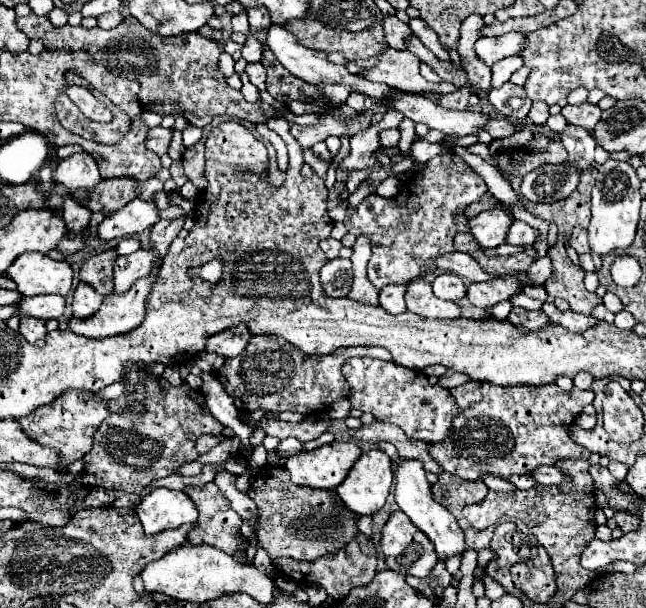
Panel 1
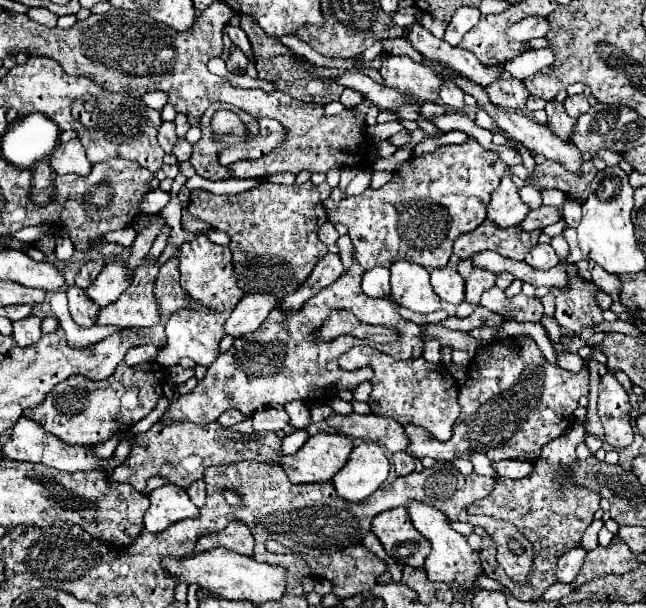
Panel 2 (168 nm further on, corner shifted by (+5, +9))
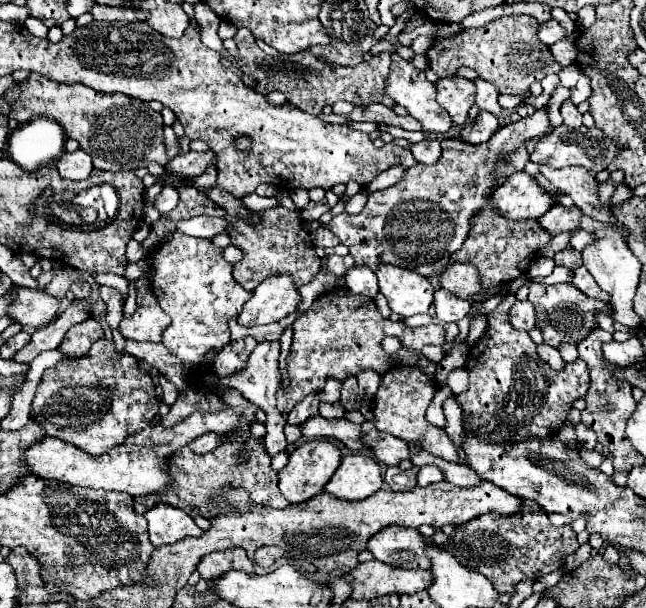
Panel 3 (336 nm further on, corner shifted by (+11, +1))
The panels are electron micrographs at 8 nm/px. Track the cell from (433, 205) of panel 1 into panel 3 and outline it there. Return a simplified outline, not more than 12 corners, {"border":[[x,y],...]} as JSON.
{"border":[[546,112],[436,164],[324,226],[354,266],[440,276],[488,204],[498,160],[550,130]]}

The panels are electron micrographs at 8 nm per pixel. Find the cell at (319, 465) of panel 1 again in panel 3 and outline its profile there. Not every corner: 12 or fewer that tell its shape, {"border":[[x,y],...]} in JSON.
{"border":[[328,440],[298,446],[278,472],[290,504],[320,494],[342,454]]}

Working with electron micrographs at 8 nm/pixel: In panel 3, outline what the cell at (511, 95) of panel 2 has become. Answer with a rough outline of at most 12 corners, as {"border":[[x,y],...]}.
{"border":[[480,110],[464,126],[464,142],[488,142],[498,130],[498,118]]}

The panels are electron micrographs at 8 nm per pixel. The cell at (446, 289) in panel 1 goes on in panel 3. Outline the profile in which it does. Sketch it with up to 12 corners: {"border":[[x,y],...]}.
{"border":[[434,290],[436,316],[442,322],[460,322],[470,302]]}

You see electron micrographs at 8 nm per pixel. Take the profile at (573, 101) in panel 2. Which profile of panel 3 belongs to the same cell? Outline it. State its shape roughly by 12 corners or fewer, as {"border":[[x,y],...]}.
{"border":[[570,100],[562,104],[560,112],[566,126],[580,128],[582,114]]}

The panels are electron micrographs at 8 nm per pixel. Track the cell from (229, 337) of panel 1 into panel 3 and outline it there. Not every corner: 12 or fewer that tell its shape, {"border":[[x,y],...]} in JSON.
{"border":[[270,276],[252,292],[238,324],[252,328],[294,312],[298,288]]}

